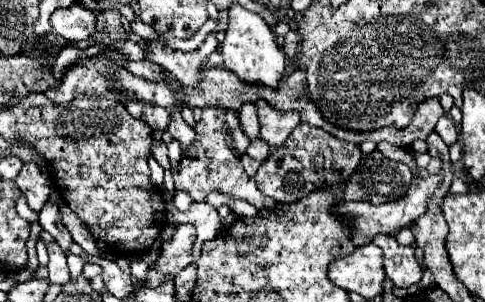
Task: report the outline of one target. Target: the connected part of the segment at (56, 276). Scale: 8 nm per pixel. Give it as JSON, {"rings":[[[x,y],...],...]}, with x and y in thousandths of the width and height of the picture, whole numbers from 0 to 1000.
{"rings":[[[105,798],[105,805],[97,805],[97,831],[101,831],[101,877],[97,877],[97,891],[101,891],[101,930],[105,937],[126,937],[126,944],[142,937],[146,917],[142,917],[138,851],[126,831],[126,818],[113,798]]]}

